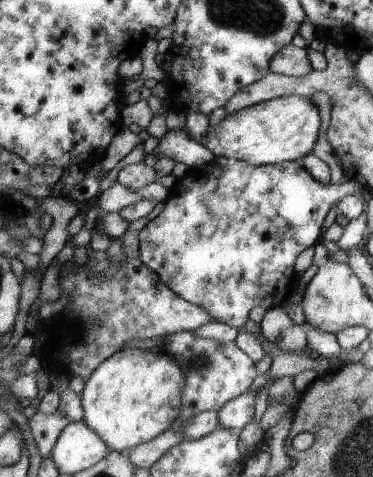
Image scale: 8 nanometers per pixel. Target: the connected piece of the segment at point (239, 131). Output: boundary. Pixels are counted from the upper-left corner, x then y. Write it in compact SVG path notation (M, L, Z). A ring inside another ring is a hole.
M292 95L268 99L228 113L218 124L209 124L203 144L216 157L244 161L251 165L275 165L307 155L320 130L320 112L312 98Z

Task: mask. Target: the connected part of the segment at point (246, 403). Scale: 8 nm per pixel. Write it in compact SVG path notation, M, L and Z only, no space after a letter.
M247 390L226 403L218 412L219 424L227 429L242 431L255 416L256 393Z

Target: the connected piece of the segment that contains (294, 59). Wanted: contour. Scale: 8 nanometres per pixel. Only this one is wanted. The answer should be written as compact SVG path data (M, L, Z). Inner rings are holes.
M289 44L278 52L271 60L272 73L289 77L301 77L312 71L306 48Z

